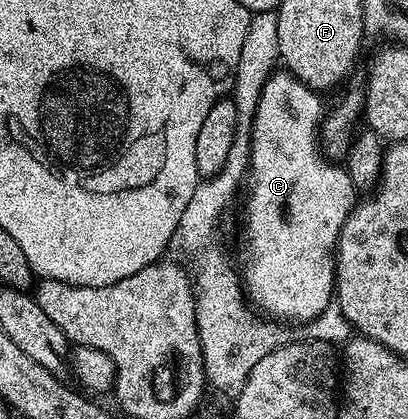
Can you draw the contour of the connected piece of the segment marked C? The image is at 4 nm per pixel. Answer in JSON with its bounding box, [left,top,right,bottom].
[240,71,356,323]

